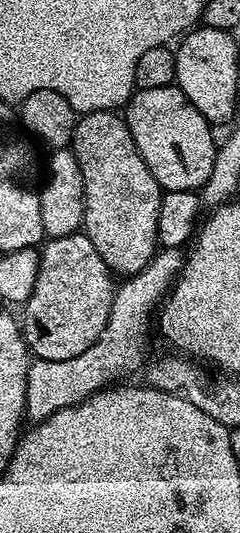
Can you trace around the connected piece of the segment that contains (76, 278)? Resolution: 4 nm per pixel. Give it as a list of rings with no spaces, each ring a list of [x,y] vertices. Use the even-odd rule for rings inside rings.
[[[84,233],[49,239],[40,248],[34,288],[31,289],[29,299],[23,304],[25,316],[20,316],[19,319],[19,326],[21,334],[25,337],[26,348],[36,358],[46,359],[47,361],[62,363],[71,357],[79,357],[79,353],[91,349],[91,345],[95,345],[99,333],[103,333],[103,325],[107,325],[107,317],[111,313],[114,290],[114,276],[103,261],[103,257],[99,257],[95,245],[91,245],[91,241]]]

